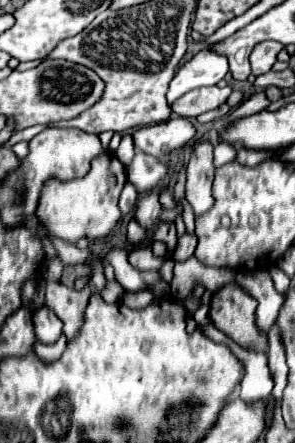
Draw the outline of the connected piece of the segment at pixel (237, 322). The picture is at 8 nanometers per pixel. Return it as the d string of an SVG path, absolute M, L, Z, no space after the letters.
M227 284L211 298L211 322L217 330L229 336L247 350L265 350L267 338L259 338L255 330L255 300L237 284Z

